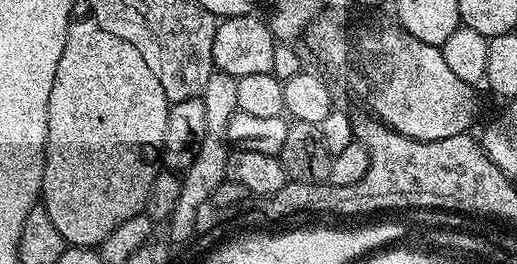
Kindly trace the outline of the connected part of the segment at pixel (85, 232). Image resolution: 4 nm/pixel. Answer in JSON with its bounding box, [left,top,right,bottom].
[41,16,172,247]

